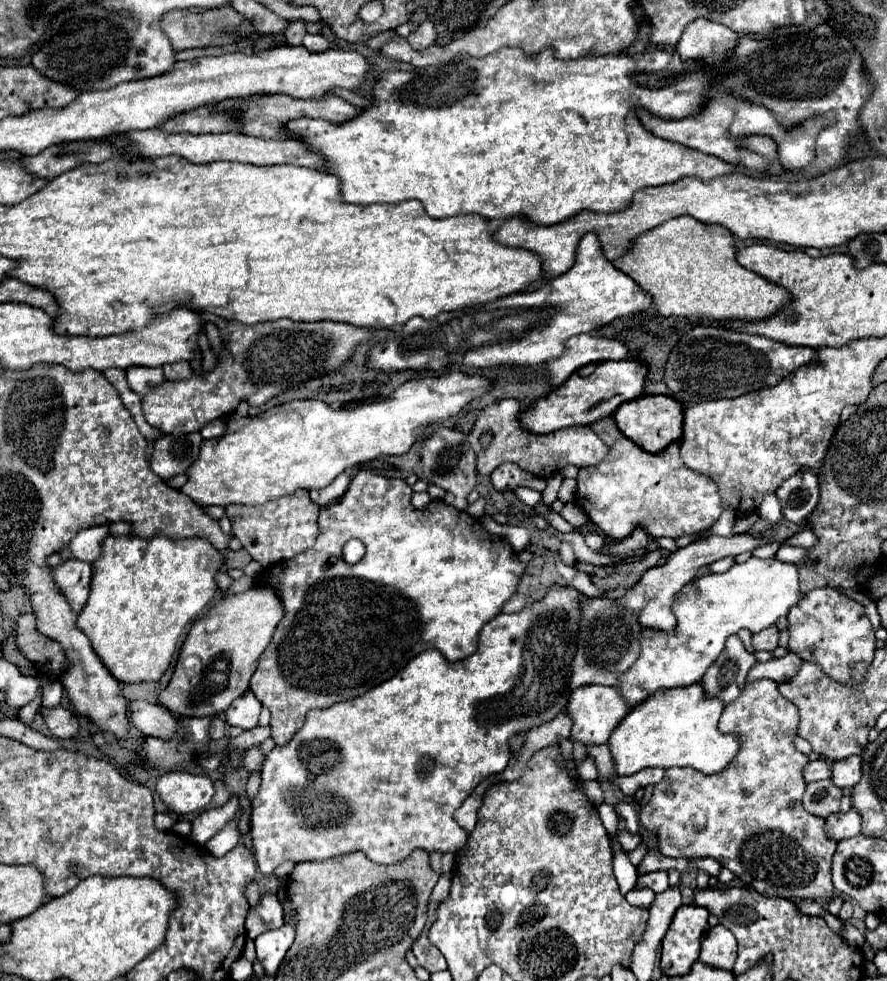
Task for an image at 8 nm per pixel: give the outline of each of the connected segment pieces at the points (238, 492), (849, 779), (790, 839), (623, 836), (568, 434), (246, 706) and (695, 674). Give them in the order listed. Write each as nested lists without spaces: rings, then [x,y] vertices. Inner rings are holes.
[[[448,371],[442,377],[426,377],[414,379],[398,387],[384,401],[370,401],[350,409],[330,409],[324,401],[288,401],[276,407],[270,407],[254,417],[232,415],[228,421],[228,429],[218,439],[208,439],[202,443],[198,461],[188,469],[188,481],[180,489],[200,507],[222,505],[228,507],[232,503],[238,505],[264,505],[268,501],[280,499],[284,495],[292,495],[298,489],[322,489],[330,485],[342,471],[372,461],[378,455],[404,455],[416,443],[416,439],[434,425],[444,423],[448,417],[458,415],[466,403],[480,397],[488,391],[490,381],[478,375],[466,375],[460,371]]]
[[[858,755],[846,757],[840,761],[832,761],[832,783],[838,785],[840,789],[850,789],[854,783],[858,783],[858,777],[862,775],[862,759]]]
[[[762,679],[748,683],[740,697],[724,707],[718,723],[718,729],[740,741],[740,749],[728,767],[714,775],[704,775],[692,767],[670,767],[660,785],[654,785],[650,803],[642,807],[640,823],[656,835],[658,851],[674,859],[716,859],[750,889],[766,897],[802,901],[830,895],[834,891],[830,869],[836,843],[826,837],[824,819],[808,813],[800,803],[807,786],[802,781],[802,769],[808,757],[794,747],[796,727],[798,709],[780,695],[774,681]]]
[[[620,831],[618,835],[616,835],[616,839],[618,839],[618,843],[622,845],[622,849],[626,851],[626,853],[630,853],[632,849],[636,849],[638,845],[640,845],[640,835],[630,835],[628,831]]]
[[[504,399],[496,405],[486,407],[482,411],[482,415],[478,417],[472,433],[468,435],[468,441],[478,457],[480,475],[490,475],[498,465],[510,461],[510,463],[516,463],[522,471],[528,471],[536,477],[550,477],[554,471],[562,469],[564,465],[572,463],[576,467],[588,467],[588,465],[600,463],[606,457],[608,447],[588,425],[558,429],[550,435],[534,435],[534,433],[522,429],[522,425],[518,423],[518,413],[524,409],[524,405],[526,403],[518,401],[518,399]],[[486,433],[492,435],[488,447],[484,447],[480,443],[482,435],[486,435]]]
[[[248,691],[246,695],[234,699],[232,705],[226,709],[226,721],[242,729],[252,729],[258,725],[260,709],[262,709],[260,701],[254,697],[254,693]]]
[[[750,557],[746,563],[734,563],[726,573],[710,573],[706,577],[690,581],[674,601],[674,615],[678,627],[674,635],[662,631],[646,631],[642,635],[642,653],[638,661],[622,675],[616,689],[624,699],[636,707],[656,689],[682,687],[698,683],[706,669],[718,659],[718,649],[730,635],[740,629],[758,633],[770,625],[776,625],[780,617],[786,617],[804,593],[800,591],[798,567],[794,563]]]

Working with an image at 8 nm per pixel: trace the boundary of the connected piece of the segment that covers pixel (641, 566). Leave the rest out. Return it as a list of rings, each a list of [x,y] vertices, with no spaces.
[[[650,551],[650,553],[644,555],[644,559],[640,559],[636,563],[624,563],[624,565],[620,565],[620,569],[616,573],[612,573],[610,577],[606,577],[606,579],[594,577],[594,575],[590,579],[596,585],[596,589],[600,589],[600,593],[632,587],[632,585],[636,585],[636,581],[642,577],[642,573],[648,567],[658,565],[658,559],[660,559],[660,551]]]

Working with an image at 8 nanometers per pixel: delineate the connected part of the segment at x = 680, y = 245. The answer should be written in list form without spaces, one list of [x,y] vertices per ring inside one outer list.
[[[676,217],[638,237],[612,265],[618,265],[622,273],[652,295],[654,307],[662,317],[766,319],[790,301],[790,293],[738,265],[734,247],[734,237],[726,227],[702,225],[692,217]]]

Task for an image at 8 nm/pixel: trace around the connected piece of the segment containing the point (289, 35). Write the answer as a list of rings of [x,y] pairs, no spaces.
[[[290,21],[284,37],[288,45],[302,45],[302,39],[306,35],[306,23],[304,21]]]

